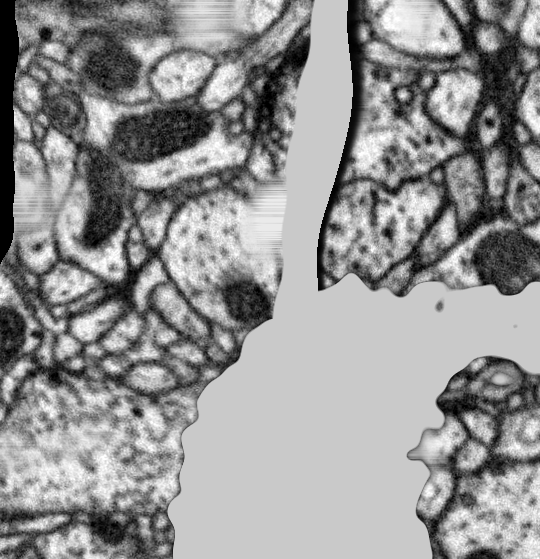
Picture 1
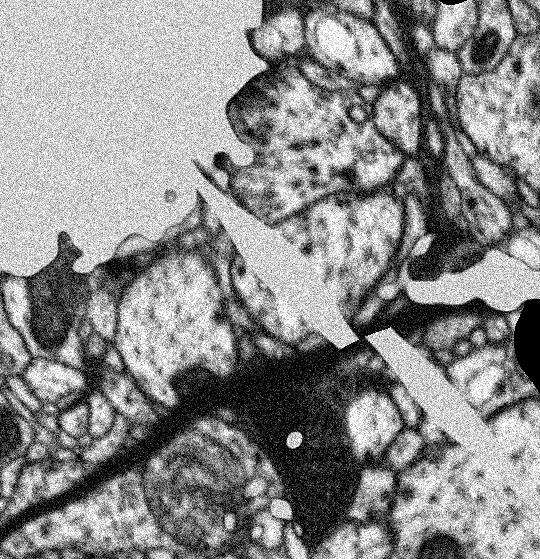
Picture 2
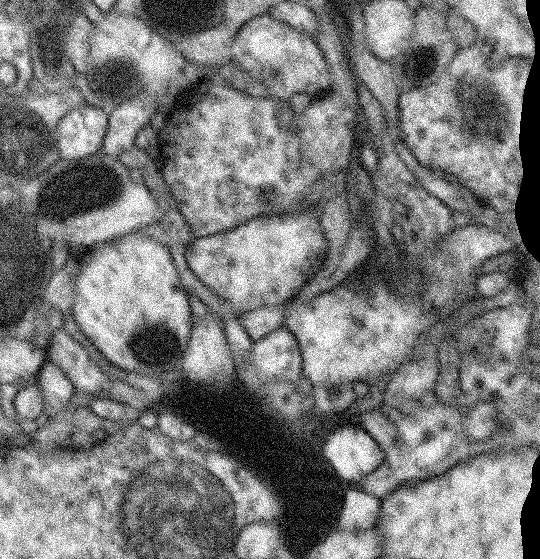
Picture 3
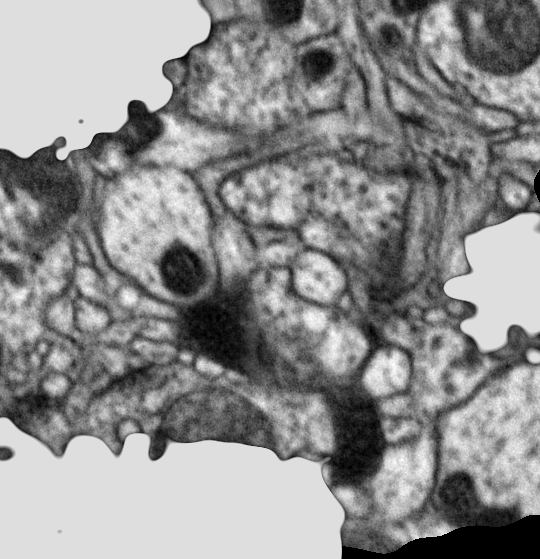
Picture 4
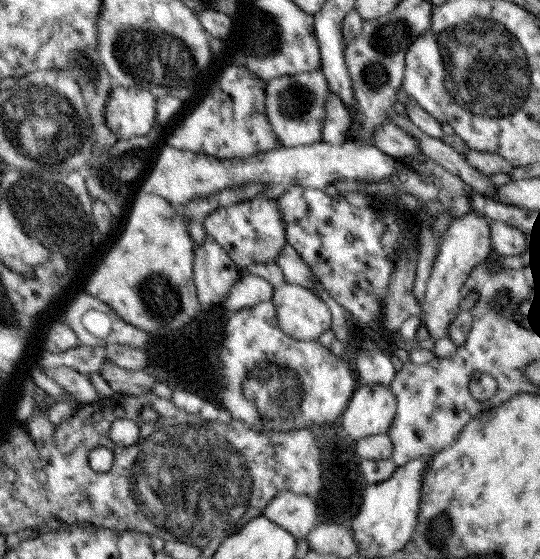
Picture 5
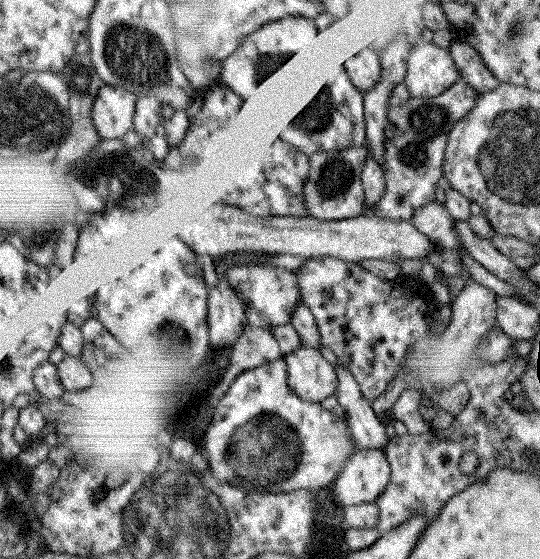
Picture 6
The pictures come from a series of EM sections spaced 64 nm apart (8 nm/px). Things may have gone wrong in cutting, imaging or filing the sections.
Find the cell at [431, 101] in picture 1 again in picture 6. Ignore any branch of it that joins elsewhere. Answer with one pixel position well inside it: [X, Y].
[334, 191]

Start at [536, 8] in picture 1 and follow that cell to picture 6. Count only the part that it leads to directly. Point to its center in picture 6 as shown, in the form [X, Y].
[432, 71]

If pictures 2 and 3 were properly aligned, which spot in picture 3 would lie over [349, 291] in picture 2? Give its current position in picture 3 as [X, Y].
[277, 293]

